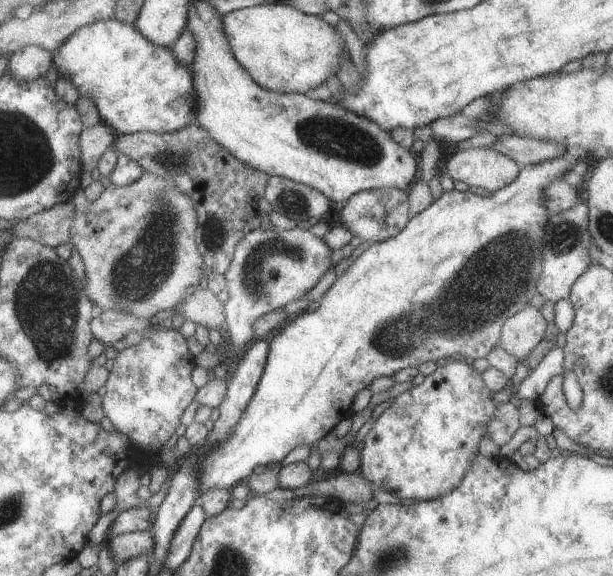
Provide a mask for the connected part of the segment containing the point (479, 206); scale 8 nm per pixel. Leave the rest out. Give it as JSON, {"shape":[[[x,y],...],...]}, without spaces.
{"shape":[[[567,152],[560,155],[560,157],[550,159],[550,161],[542,161],[542,163],[536,163],[536,165],[526,165],[526,167],[521,168],[514,183],[494,192],[489,192],[487,197],[469,191],[463,192],[454,189],[450,192],[444,192],[440,198],[432,202],[430,207],[411,216],[406,227],[398,235],[381,242],[371,243],[370,247],[346,269],[346,273],[337,277],[332,287],[324,293],[324,297],[319,302],[320,307],[316,311],[306,310],[297,316],[292,316],[279,331],[276,331],[268,339],[269,352],[265,370],[260,383],[258,383],[253,400],[246,407],[246,413],[242,415],[240,423],[234,427],[234,433],[230,433],[228,441],[222,441],[222,445],[210,447],[206,451],[206,455],[202,455],[202,473],[198,473],[200,481],[202,481],[202,494],[206,493],[208,489],[216,489],[216,487],[218,489],[233,489],[237,484],[247,481],[258,465],[272,466],[280,463],[290,451],[303,444],[310,447],[310,453],[320,456],[319,441],[330,434],[342,419],[352,417],[352,403],[356,393],[364,389],[364,387],[368,388],[368,385],[378,377],[394,376],[397,371],[405,367],[419,367],[422,363],[436,362],[438,359],[445,357],[471,362],[490,355],[494,348],[497,347],[498,341],[500,341],[504,323],[512,315],[516,315],[518,311],[530,306],[530,300],[538,294],[536,284],[540,281],[540,275],[542,275],[544,229],[546,229],[548,219],[550,219],[550,213],[544,205],[544,189],[552,181],[564,180],[564,175],[571,170],[588,169],[595,159],[592,152],[587,152],[585,156],[572,155]]]}

